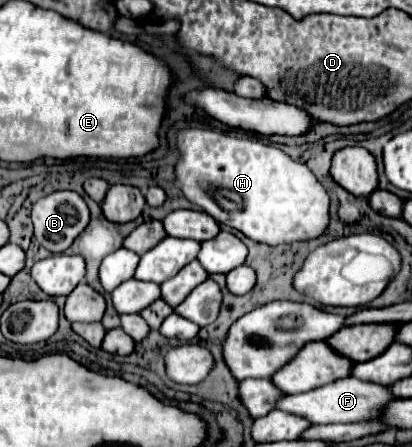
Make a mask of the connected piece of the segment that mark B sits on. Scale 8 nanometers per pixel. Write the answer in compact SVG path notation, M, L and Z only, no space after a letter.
M52 192L40 198L32 208L32 222L34 222L34 236L36 240L50 252L62 254L74 242L74 238L88 226L90 210L84 198L78 192Z

